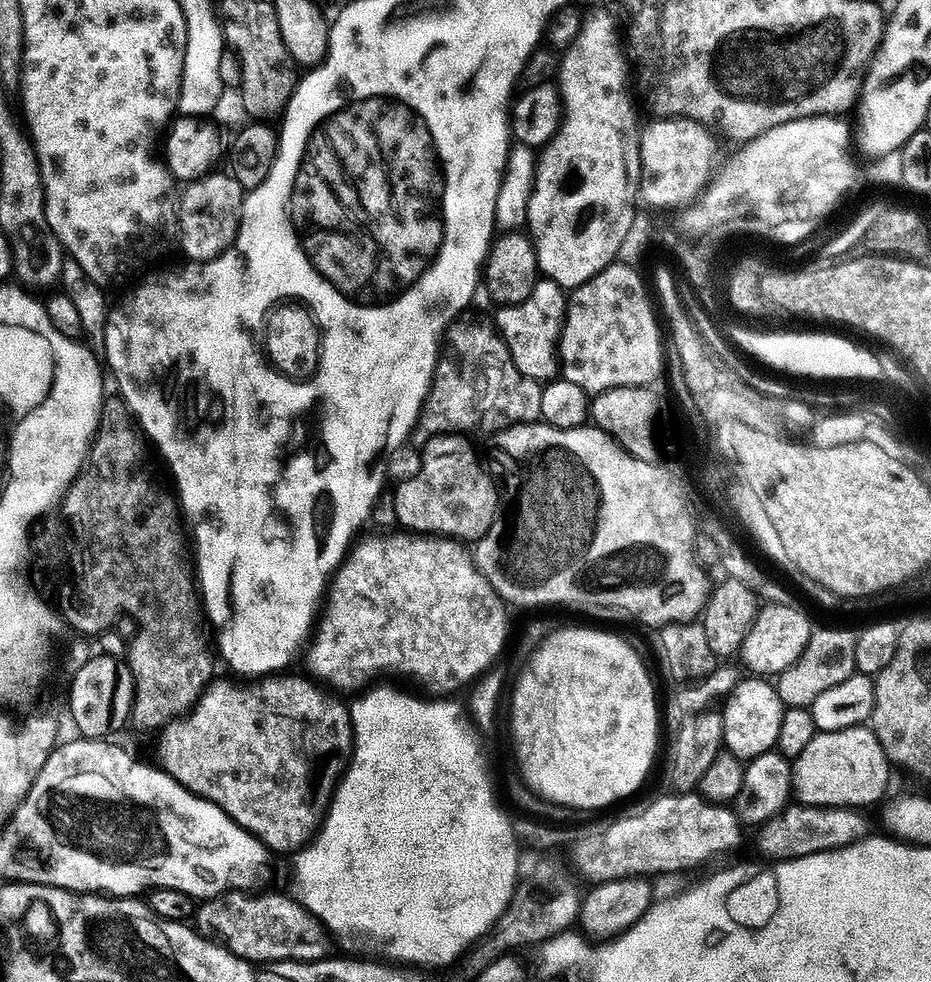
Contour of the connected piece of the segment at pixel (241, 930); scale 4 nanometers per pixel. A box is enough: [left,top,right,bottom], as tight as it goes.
[208,894,333,966]

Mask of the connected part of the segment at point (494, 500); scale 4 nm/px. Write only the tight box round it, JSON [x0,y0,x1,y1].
[390,434,500,542]

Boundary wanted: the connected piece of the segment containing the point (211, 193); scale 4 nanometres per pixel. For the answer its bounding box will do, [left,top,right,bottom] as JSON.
[178,174,245,262]

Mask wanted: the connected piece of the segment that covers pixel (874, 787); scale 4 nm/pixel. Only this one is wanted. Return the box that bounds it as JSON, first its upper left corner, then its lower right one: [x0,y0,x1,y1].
[791,726,894,810]

